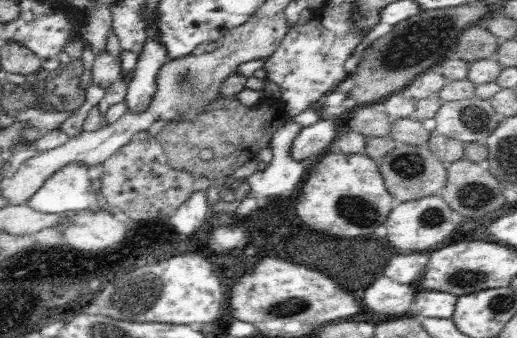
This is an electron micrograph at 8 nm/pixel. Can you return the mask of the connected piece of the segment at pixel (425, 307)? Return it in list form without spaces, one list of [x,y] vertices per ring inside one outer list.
[[[418,291],[414,296],[411,311],[419,318],[450,318],[453,314],[456,295],[442,291]]]

